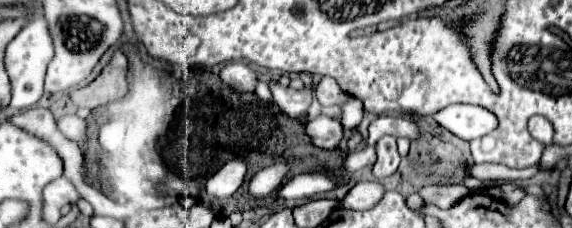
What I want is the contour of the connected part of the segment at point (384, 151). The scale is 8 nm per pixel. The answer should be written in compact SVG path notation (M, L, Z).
M382 137L376 143L376 151L378 151L378 161L374 163L374 177L376 179L390 177L400 165L400 153L396 149L396 139L394 137Z

